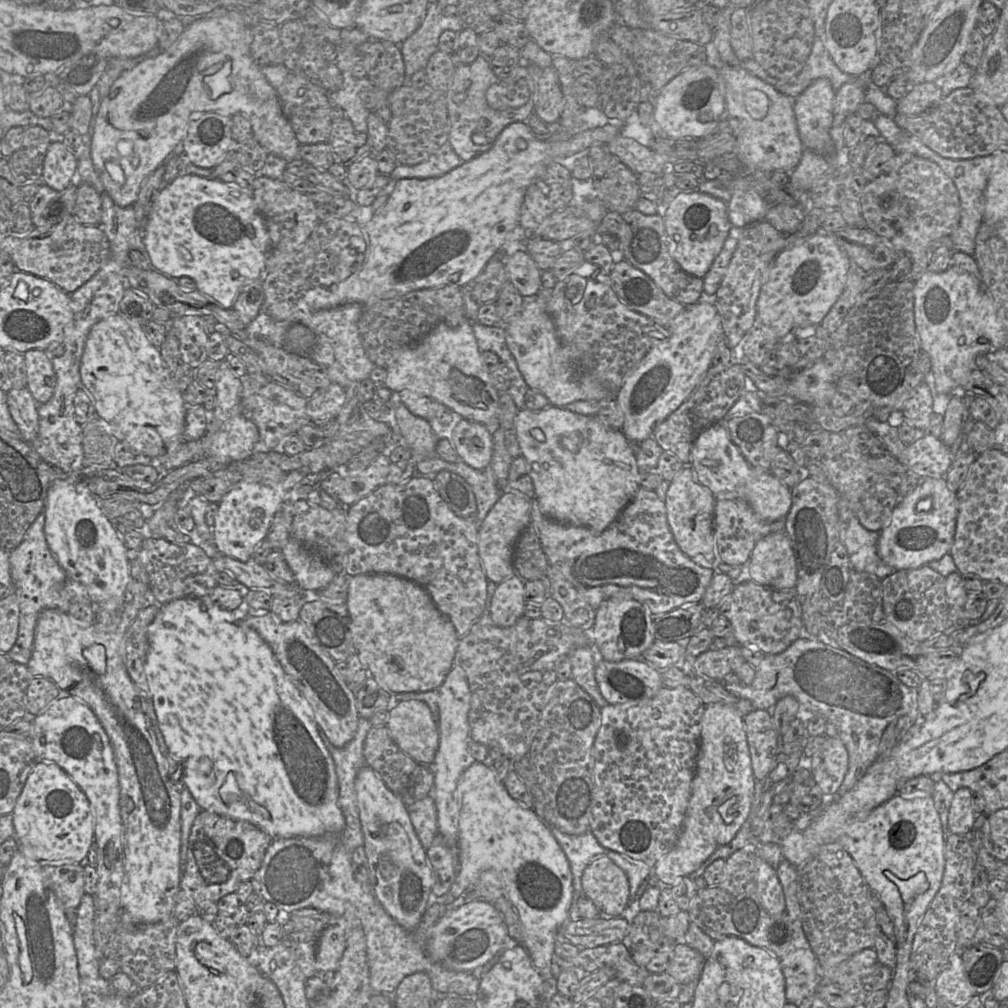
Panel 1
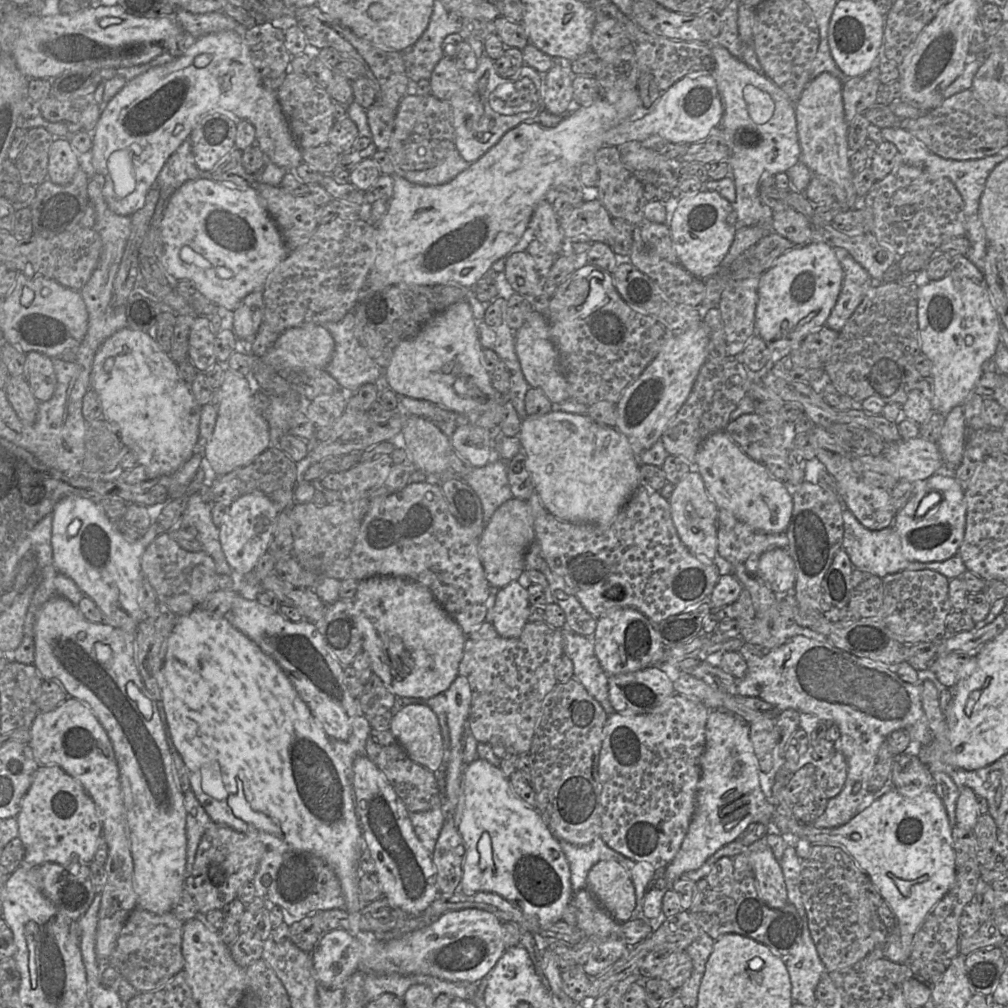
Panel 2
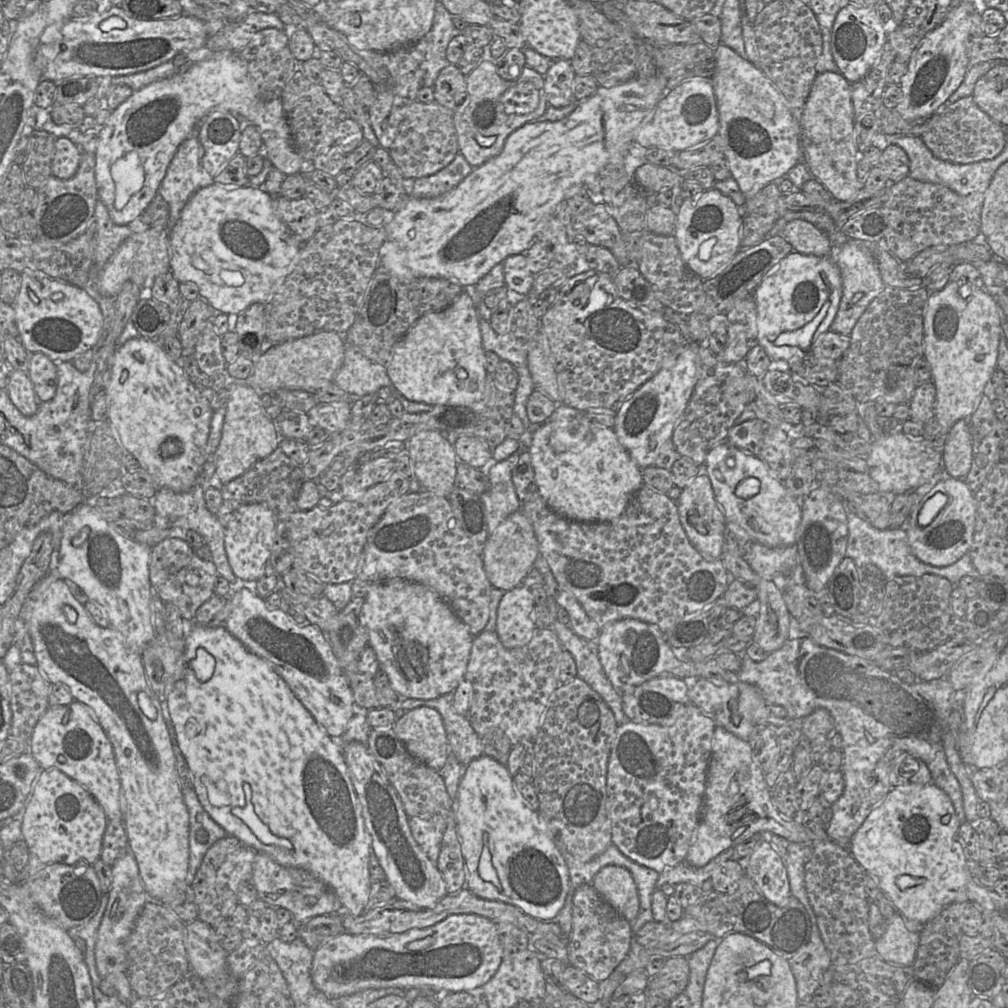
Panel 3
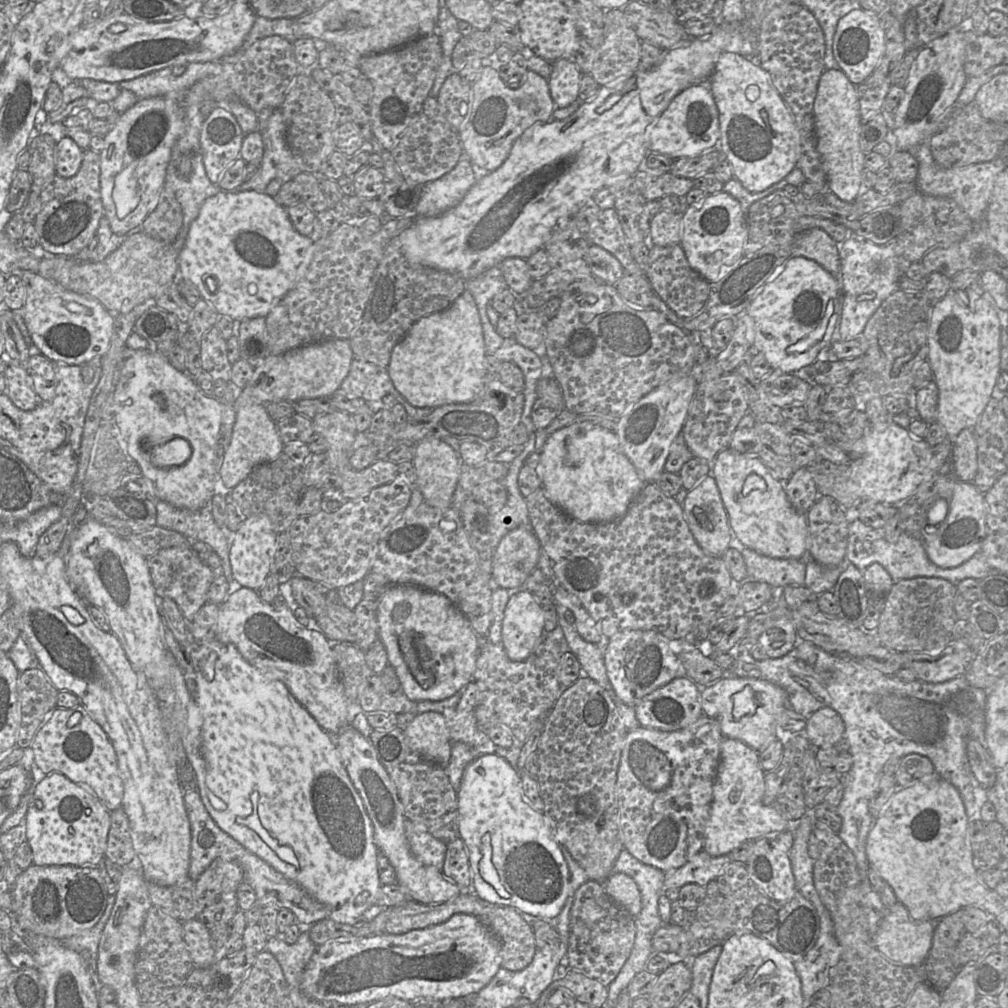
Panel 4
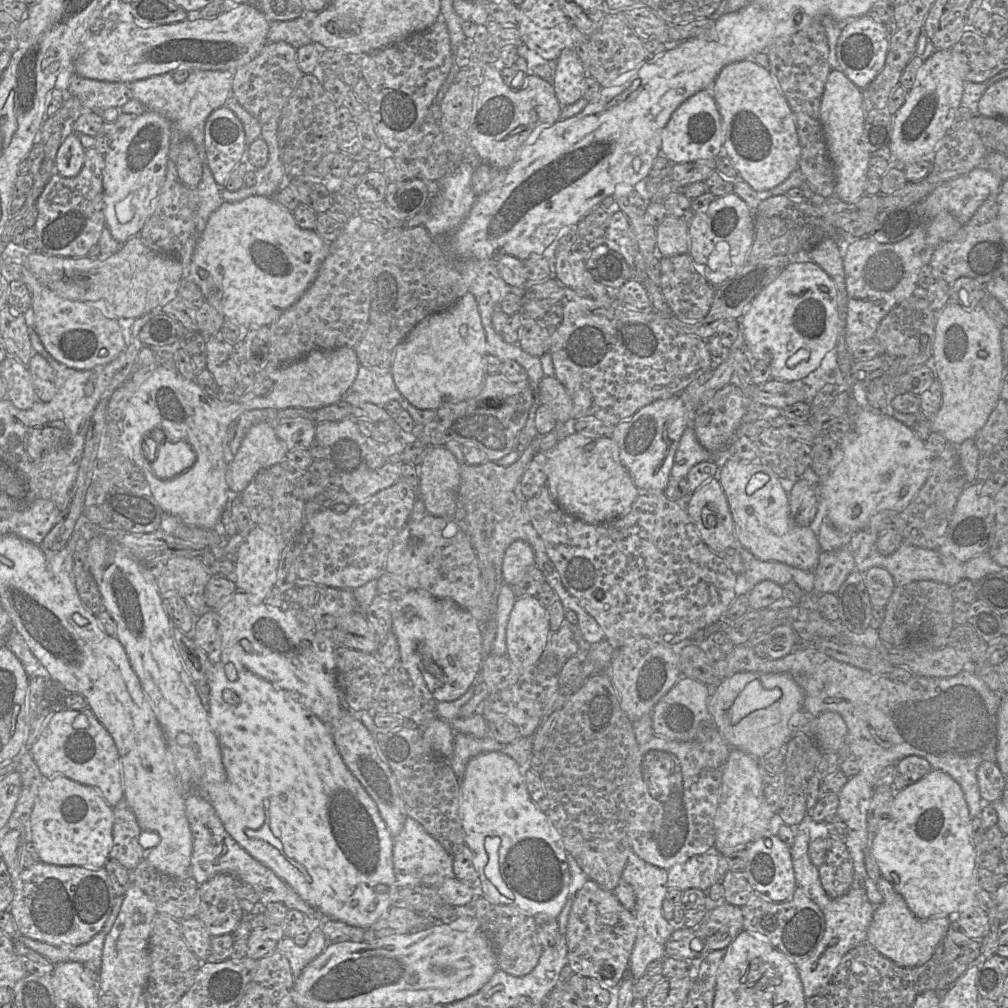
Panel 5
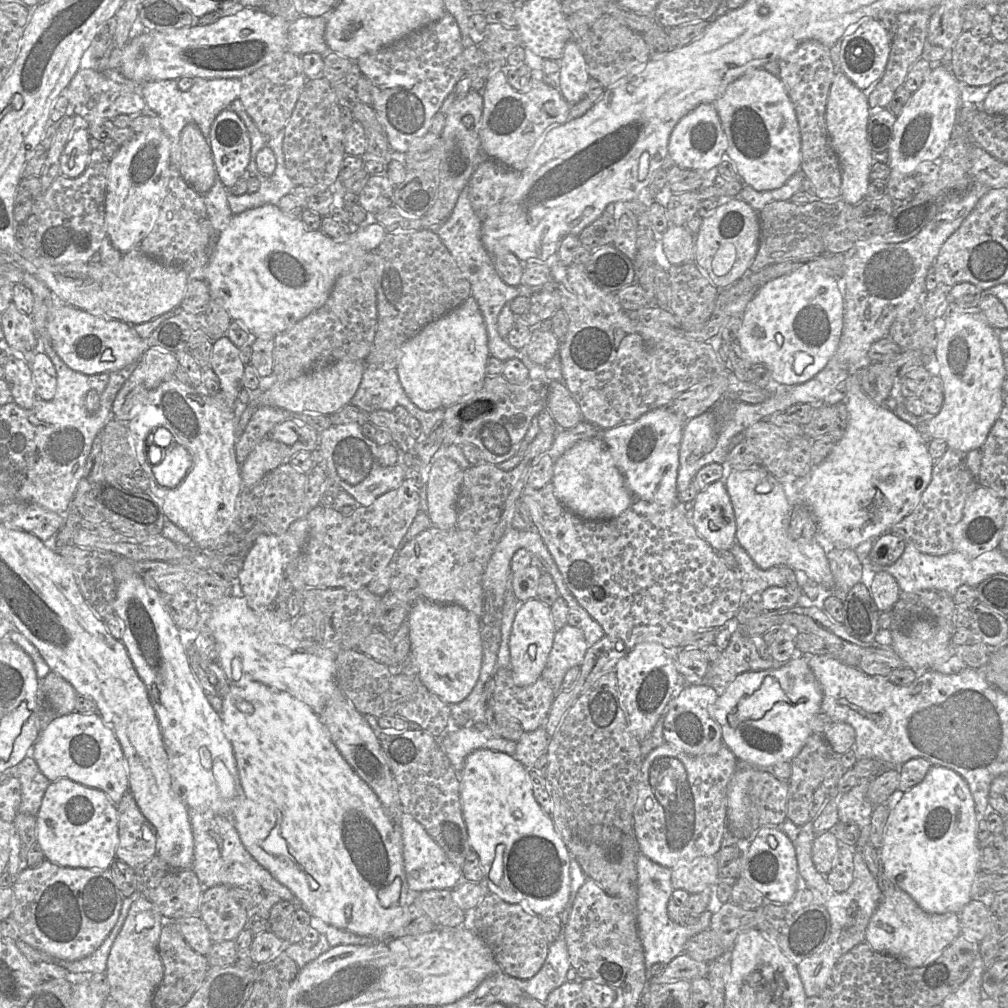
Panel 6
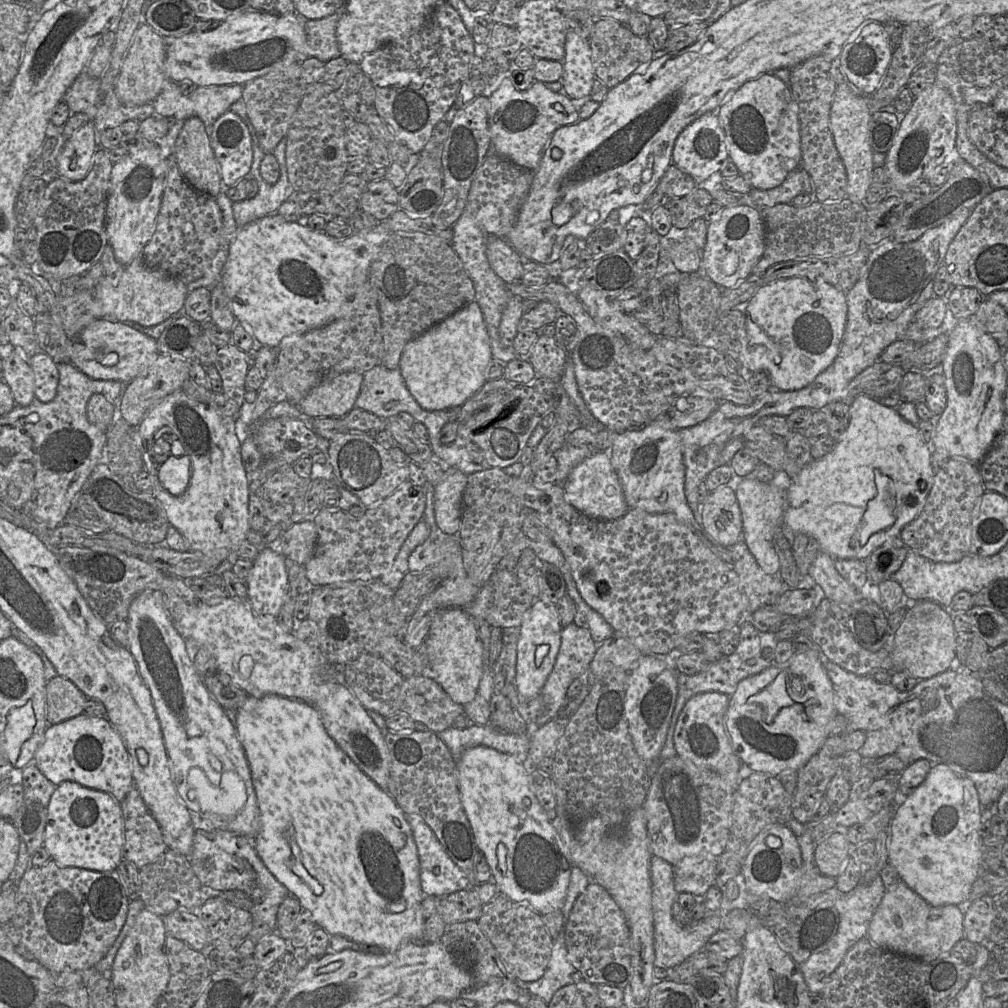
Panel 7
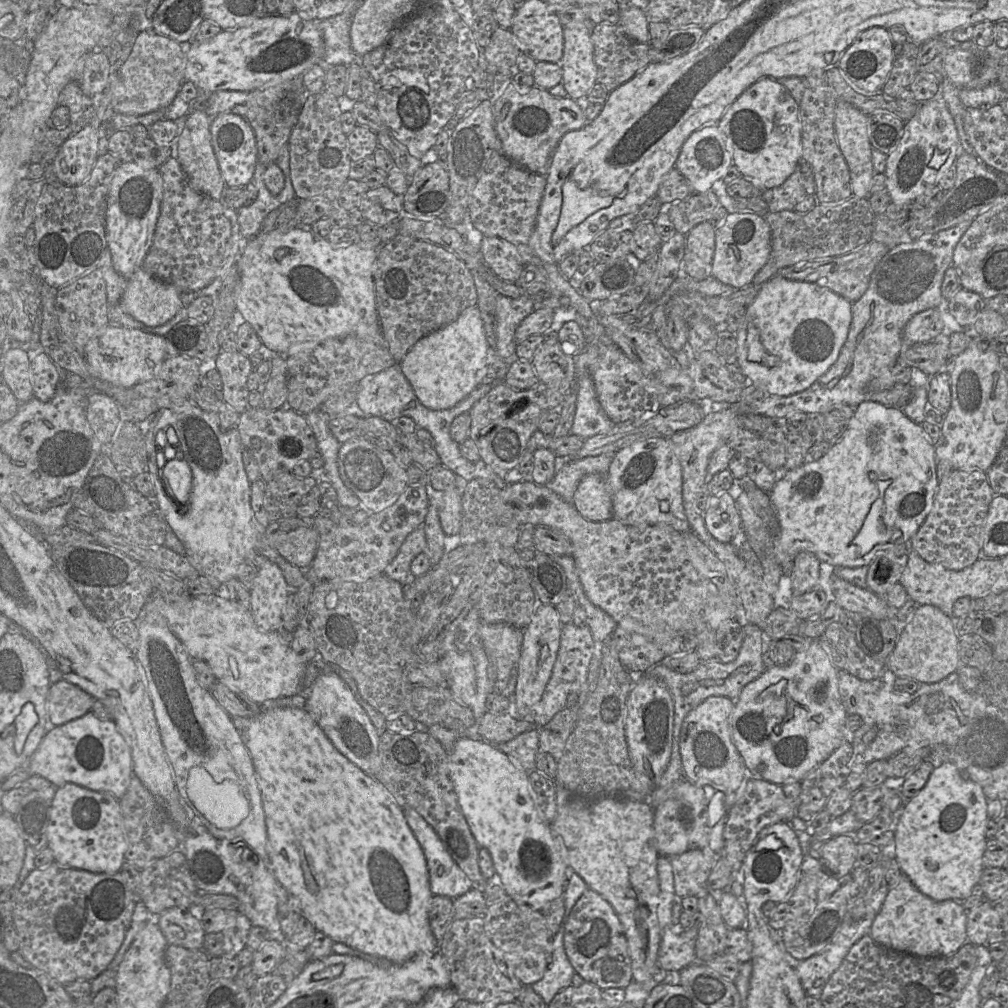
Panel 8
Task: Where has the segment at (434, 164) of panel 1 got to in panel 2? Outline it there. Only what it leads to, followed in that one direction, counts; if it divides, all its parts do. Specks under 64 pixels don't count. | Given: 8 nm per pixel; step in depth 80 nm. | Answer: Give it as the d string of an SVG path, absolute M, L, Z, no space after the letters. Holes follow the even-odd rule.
M454 149L433 168L420 171L402 171L396 169L394 172L413 184L434 186L451 181L459 173L468 168L469 165L459 152Z

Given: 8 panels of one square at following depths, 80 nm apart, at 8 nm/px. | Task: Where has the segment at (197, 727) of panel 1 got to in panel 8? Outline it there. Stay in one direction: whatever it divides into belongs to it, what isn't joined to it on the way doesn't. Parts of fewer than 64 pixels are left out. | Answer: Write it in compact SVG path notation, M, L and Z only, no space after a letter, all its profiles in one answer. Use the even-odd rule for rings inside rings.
M270 706L248 720L243 738L261 794L267 828L268 869L277 882L297 898L303 916L317 931L329 936L334 942L343 943L365 954L387 959L393 964L403 964L419 954L432 954L438 951L439 944L429 925L429 902L433 894L429 885L427 863L418 841L407 824L403 809L389 791L341 754L305 708Z

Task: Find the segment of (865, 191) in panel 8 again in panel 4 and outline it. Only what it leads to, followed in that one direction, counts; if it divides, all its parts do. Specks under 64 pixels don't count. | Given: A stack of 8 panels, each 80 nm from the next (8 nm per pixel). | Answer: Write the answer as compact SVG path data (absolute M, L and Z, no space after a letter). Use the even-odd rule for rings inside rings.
M825 69L820 77L813 105L816 148L827 177L827 189L845 202L854 202L863 190L865 154L860 149L860 121L857 86L841 69Z

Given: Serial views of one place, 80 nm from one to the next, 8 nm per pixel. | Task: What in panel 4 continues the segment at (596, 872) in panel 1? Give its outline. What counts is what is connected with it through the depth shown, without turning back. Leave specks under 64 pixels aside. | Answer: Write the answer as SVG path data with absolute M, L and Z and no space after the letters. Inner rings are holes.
M613 873L603 883L612 900L624 908L632 917L641 911L641 894L635 881L627 874Z

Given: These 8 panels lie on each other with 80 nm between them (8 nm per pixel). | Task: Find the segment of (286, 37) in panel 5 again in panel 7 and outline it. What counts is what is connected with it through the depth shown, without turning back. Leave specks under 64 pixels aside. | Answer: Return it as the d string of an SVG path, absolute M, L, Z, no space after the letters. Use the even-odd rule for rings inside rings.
M343 9L322 19L304 21L306 44L302 57L315 57L326 63L341 56L336 28Z

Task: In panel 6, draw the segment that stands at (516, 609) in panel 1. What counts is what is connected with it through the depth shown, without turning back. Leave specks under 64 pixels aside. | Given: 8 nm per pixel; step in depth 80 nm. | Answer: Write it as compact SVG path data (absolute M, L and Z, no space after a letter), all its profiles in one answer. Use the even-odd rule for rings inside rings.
M537 598L520 603L509 639L510 669L516 684L528 686L542 677L556 632L550 606Z

